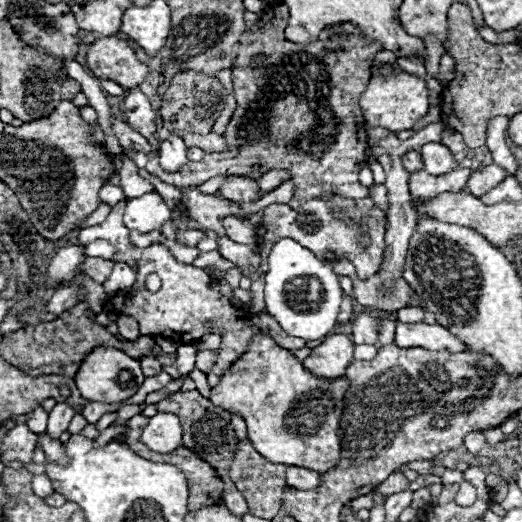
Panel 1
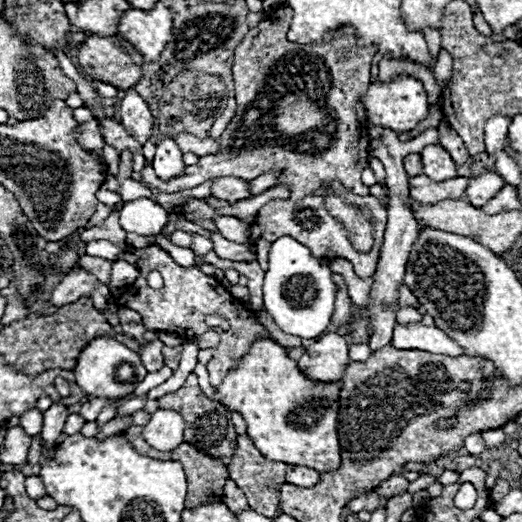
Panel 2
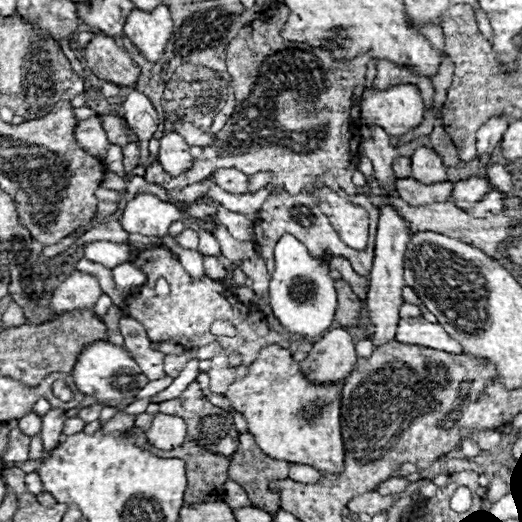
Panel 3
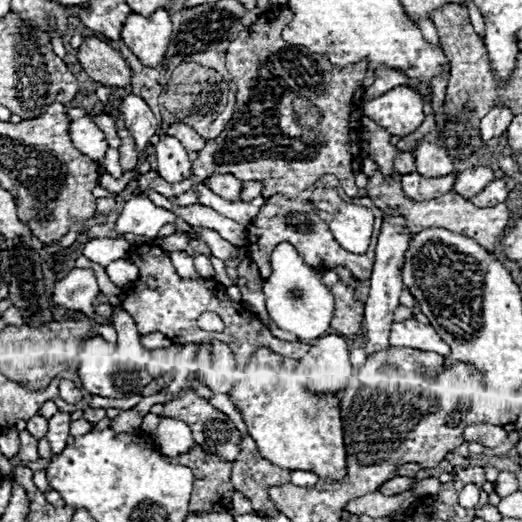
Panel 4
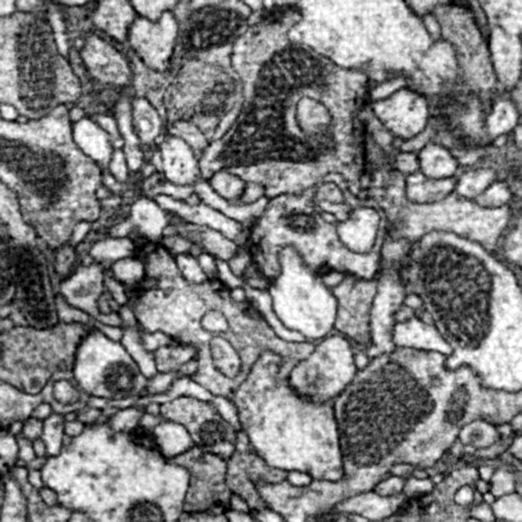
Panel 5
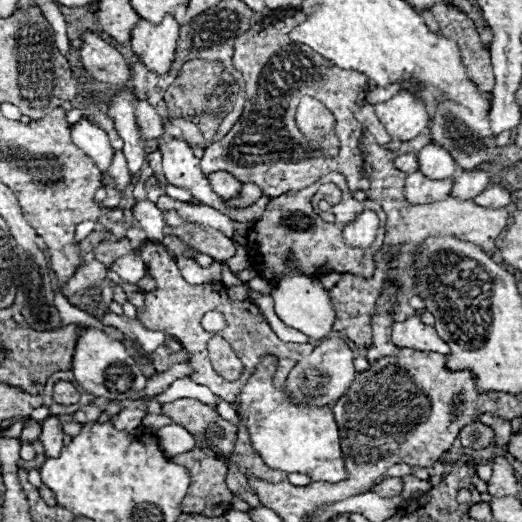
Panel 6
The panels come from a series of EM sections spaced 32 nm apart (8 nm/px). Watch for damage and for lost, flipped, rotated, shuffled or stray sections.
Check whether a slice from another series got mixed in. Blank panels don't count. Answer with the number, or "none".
none

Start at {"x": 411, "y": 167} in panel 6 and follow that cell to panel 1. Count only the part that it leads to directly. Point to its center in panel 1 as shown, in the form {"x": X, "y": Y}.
{"x": 412, "y": 160}

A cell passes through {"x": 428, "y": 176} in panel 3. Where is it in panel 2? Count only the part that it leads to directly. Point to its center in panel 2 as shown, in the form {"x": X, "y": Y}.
{"x": 437, "y": 164}

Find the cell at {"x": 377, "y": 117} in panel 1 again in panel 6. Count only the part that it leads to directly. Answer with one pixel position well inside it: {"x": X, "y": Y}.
{"x": 406, "y": 116}

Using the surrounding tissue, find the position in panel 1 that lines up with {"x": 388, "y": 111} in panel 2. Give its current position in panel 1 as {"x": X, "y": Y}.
{"x": 388, "y": 113}

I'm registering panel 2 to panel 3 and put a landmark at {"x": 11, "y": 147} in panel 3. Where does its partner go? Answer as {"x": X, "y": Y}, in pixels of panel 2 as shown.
{"x": 10, "y": 147}

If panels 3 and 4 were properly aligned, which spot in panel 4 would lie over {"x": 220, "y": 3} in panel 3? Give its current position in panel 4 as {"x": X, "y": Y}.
{"x": 220, "y": 5}

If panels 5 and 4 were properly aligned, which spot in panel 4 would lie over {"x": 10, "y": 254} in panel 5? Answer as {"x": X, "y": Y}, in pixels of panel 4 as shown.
{"x": 6, "y": 254}

